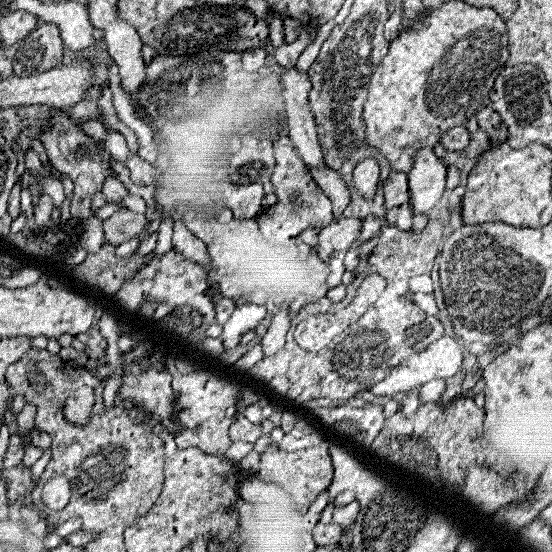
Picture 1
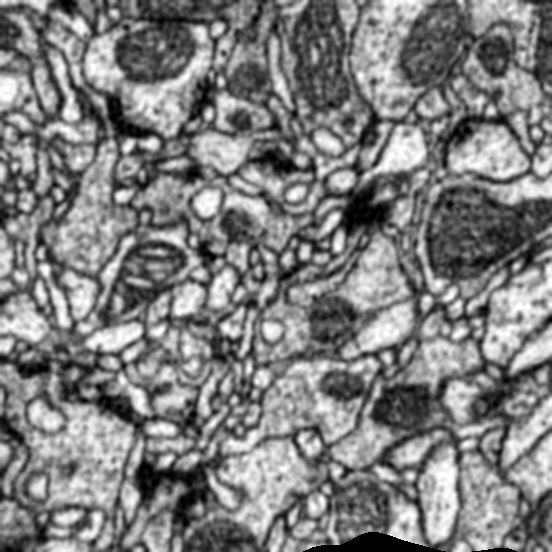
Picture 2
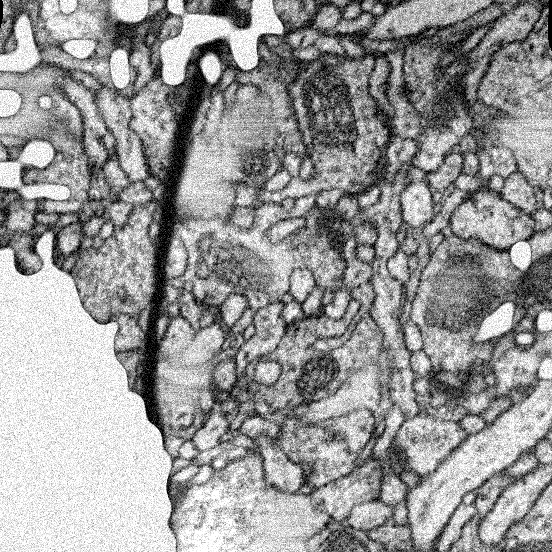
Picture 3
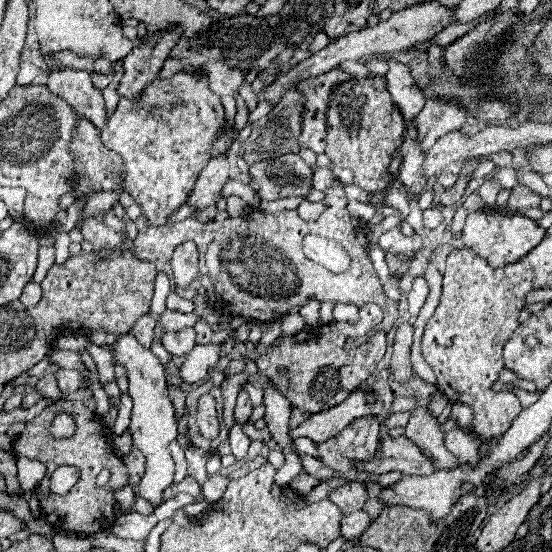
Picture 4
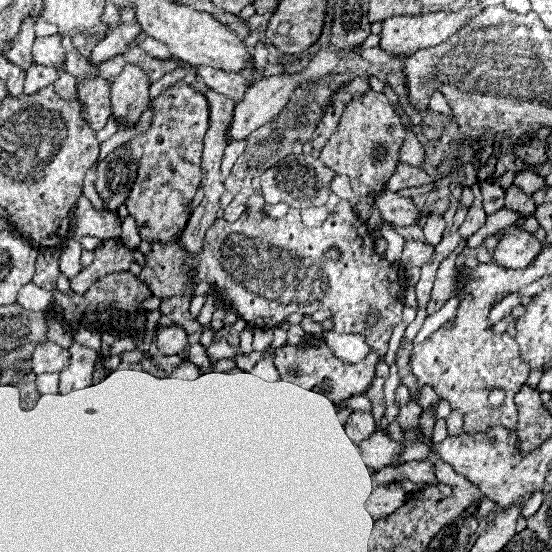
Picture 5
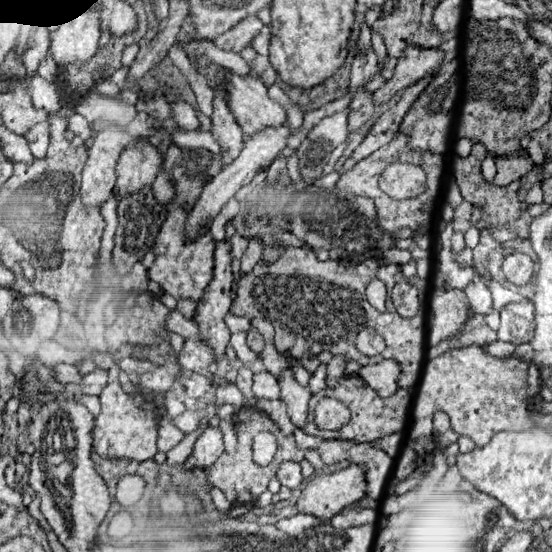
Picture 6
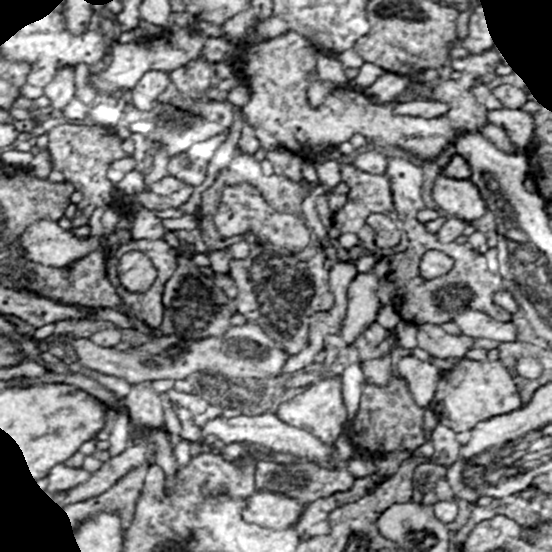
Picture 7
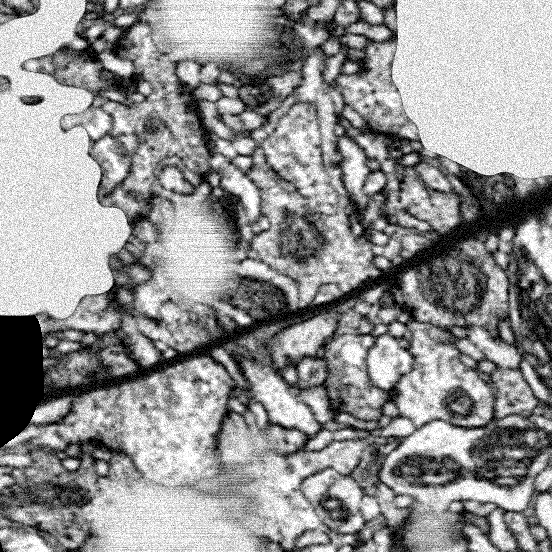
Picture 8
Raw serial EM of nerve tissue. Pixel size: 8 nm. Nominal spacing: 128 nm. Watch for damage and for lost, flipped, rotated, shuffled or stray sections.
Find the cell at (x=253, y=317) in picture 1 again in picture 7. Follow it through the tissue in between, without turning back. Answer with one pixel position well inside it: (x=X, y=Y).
(x=472, y=322)

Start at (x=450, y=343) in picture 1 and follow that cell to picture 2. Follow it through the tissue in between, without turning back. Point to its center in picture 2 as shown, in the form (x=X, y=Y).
(x=388, y=328)

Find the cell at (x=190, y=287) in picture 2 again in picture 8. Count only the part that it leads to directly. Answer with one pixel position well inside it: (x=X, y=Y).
(x=385, y=361)

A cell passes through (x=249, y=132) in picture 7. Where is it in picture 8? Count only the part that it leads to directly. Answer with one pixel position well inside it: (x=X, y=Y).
(x=333, y=65)

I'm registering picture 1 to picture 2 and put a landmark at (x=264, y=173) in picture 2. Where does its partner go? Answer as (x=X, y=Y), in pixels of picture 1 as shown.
(x=280, y=222)

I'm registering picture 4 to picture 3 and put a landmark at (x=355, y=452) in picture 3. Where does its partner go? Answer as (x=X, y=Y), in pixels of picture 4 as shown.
(x=366, y=453)

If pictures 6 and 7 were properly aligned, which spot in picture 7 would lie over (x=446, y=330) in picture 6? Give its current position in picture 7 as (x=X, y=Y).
(x=233, y=139)

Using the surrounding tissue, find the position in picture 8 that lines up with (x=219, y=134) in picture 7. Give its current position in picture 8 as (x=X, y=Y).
(x=296, y=79)

